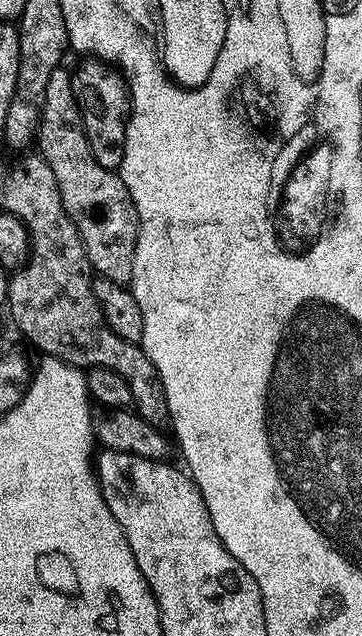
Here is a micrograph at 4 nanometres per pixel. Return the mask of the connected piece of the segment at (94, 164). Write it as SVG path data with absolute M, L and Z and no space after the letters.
M65 66L57 67L48 81L38 122L37 150L52 173L56 173L60 201L64 201L64 209L80 233L91 268L103 279L126 285L132 277L132 261L136 257L136 205L132 205L121 174L104 169L104 165L92 157L76 97L72 97L71 72L66 70Z

